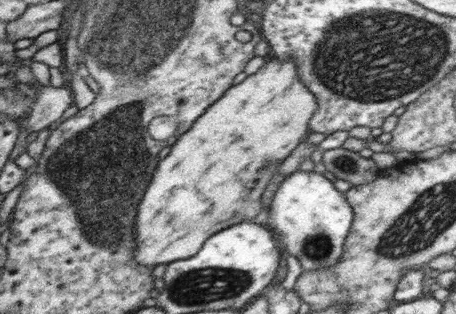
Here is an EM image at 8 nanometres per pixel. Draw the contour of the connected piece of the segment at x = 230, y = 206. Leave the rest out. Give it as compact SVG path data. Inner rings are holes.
M267 57L254 74L242 77L232 86L216 106L208 106L208 114L204 114L200 122L194 122L196 126L188 129L188 134L181 134L169 146L166 158L158 162L152 180L148 182L144 198L140 198L136 222L136 262L140 266L154 268L191 258L208 236L232 224L252 220L262 210L264 186L272 176L280 174L279 163L302 142L317 109L314 96L300 84L296 72L298 67L292 59L281 61Z

